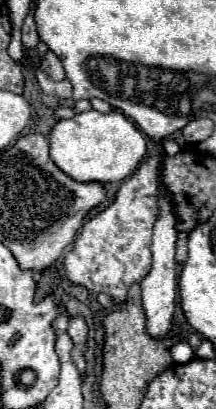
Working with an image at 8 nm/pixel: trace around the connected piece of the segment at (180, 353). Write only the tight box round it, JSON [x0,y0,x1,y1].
[169,343,193,363]

